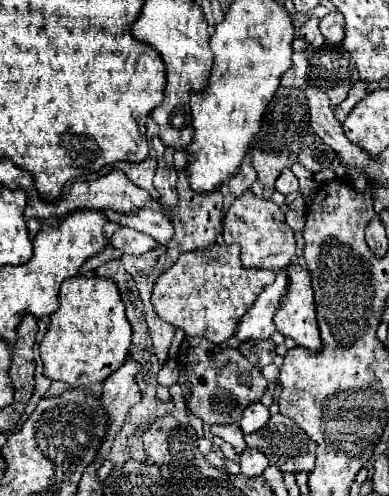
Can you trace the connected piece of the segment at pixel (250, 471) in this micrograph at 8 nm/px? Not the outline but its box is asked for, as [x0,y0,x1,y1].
[238,449,268,477]

